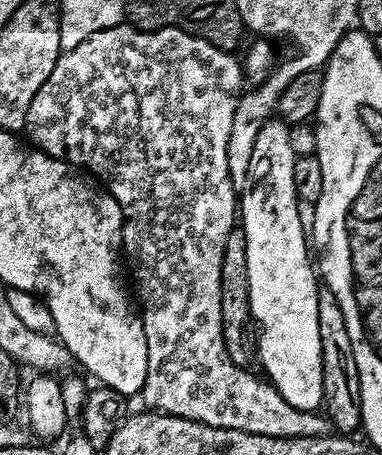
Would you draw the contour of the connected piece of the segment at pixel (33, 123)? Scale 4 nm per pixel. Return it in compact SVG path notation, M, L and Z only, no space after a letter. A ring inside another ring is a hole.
M122 23L117 26L113 26L112 29L97 31L96 34L89 35L84 42L78 43L77 47L73 47L72 50L60 52L57 63L49 75L49 79L45 79L45 83L41 83L41 91L37 91L37 95L33 95L33 103L29 103L29 115L27 116L25 129L26 132L31 132L32 138L30 137L30 140L33 142L36 149L42 149L43 152L48 153L51 157L55 157L59 161L67 162L67 164L72 167L78 167L80 170L86 171L92 178L100 177L100 179L107 184L104 185L106 192L110 193L113 199L117 199L117 203L121 207L121 211L123 212L122 252L125 254L126 264L127 261L131 264L131 273L129 269L129 277L133 282L134 296L137 298L137 301L137 296L139 296L139 301L143 304L143 309L141 308L141 316L143 318L143 330L145 331L145 347L147 348L147 374L145 375L145 383L143 384L143 392L141 394L141 400L147 404L144 406L151 411L168 413L170 417L184 417L190 421L205 423L206 425L221 427L222 429L249 431L253 435L269 435L270 437L321 437L332 432L331 423L322 412L312 411L310 409L298 409L292 405L287 405L283 402L283 397L277 390L275 390L274 385L268 383L262 376L259 376L260 378L254 377L254 375L250 373L252 371L250 368L233 363L233 359L229 359L229 351L225 351L223 328L221 327L221 263L223 262L223 255L225 253L225 239L229 237L229 231L236 228L237 225L237 187L231 182L231 176L229 175L229 161L225 155L225 150L229 147L229 130L233 128L233 111L237 111L237 103L239 102L239 98L241 96L241 90L245 85L245 78L243 76L243 70L240 62L236 60L236 58L234 61L231 57L234 56L232 56L228 50L213 47L213 43L209 43L200 37L194 37L191 33L186 33L184 29L178 27L144 31L135 28L134 25Z

